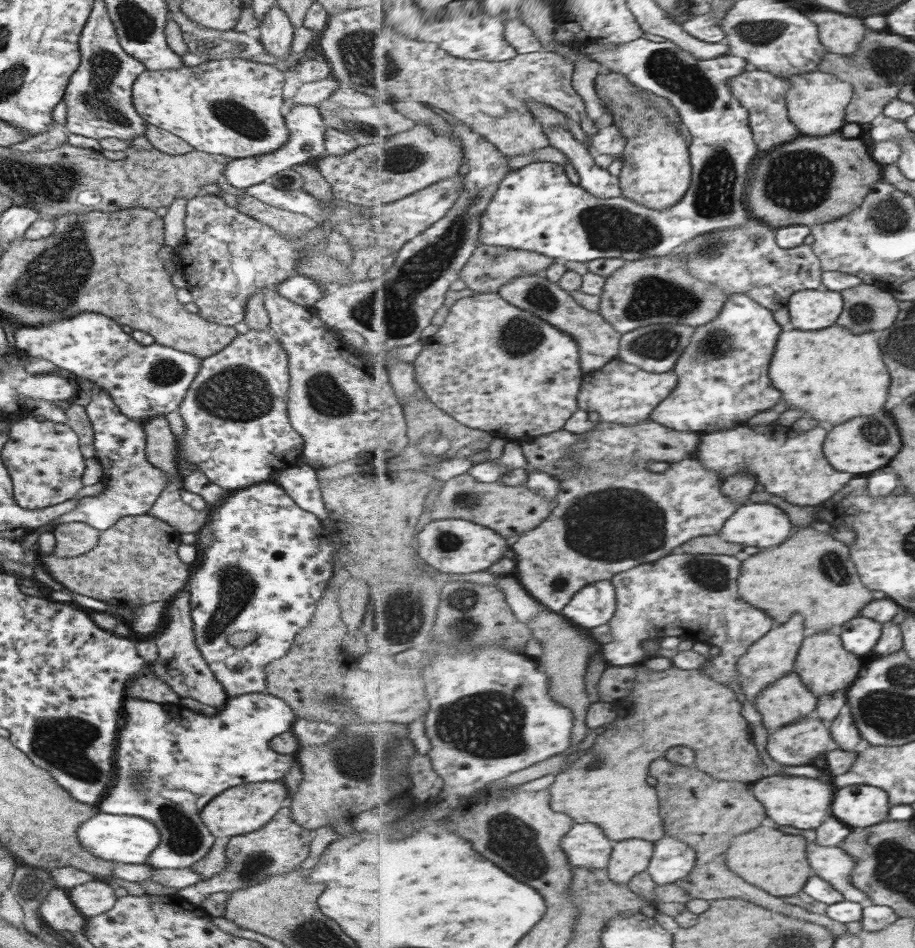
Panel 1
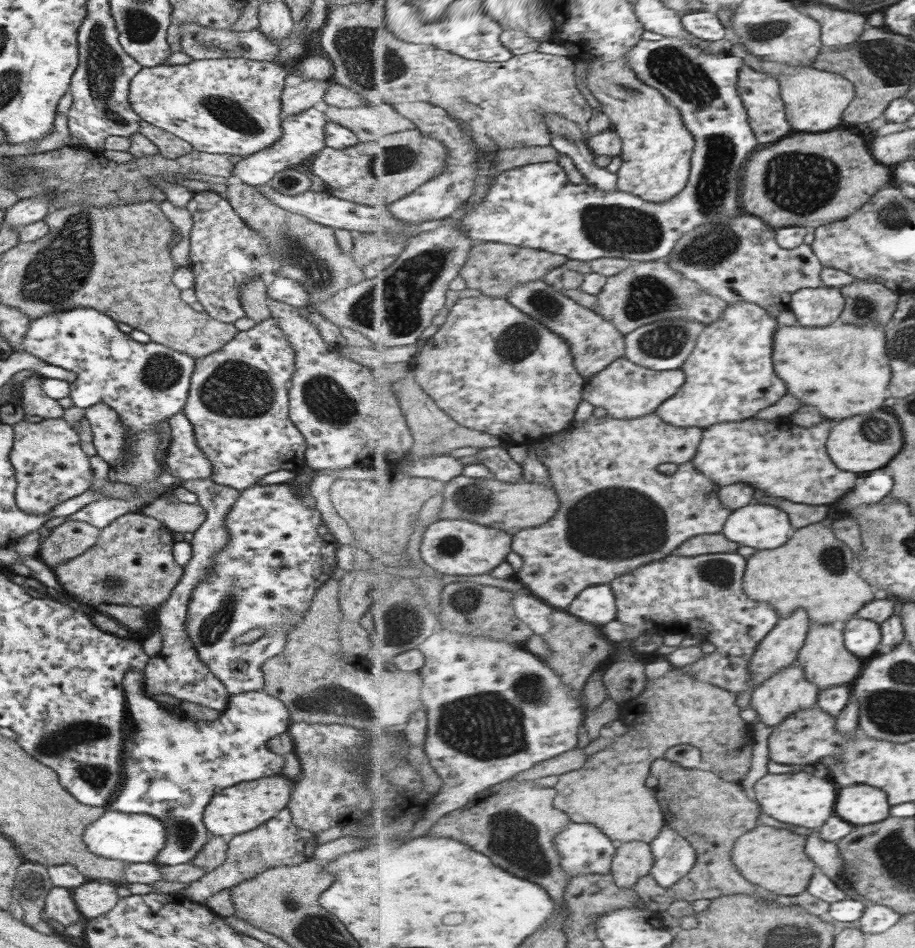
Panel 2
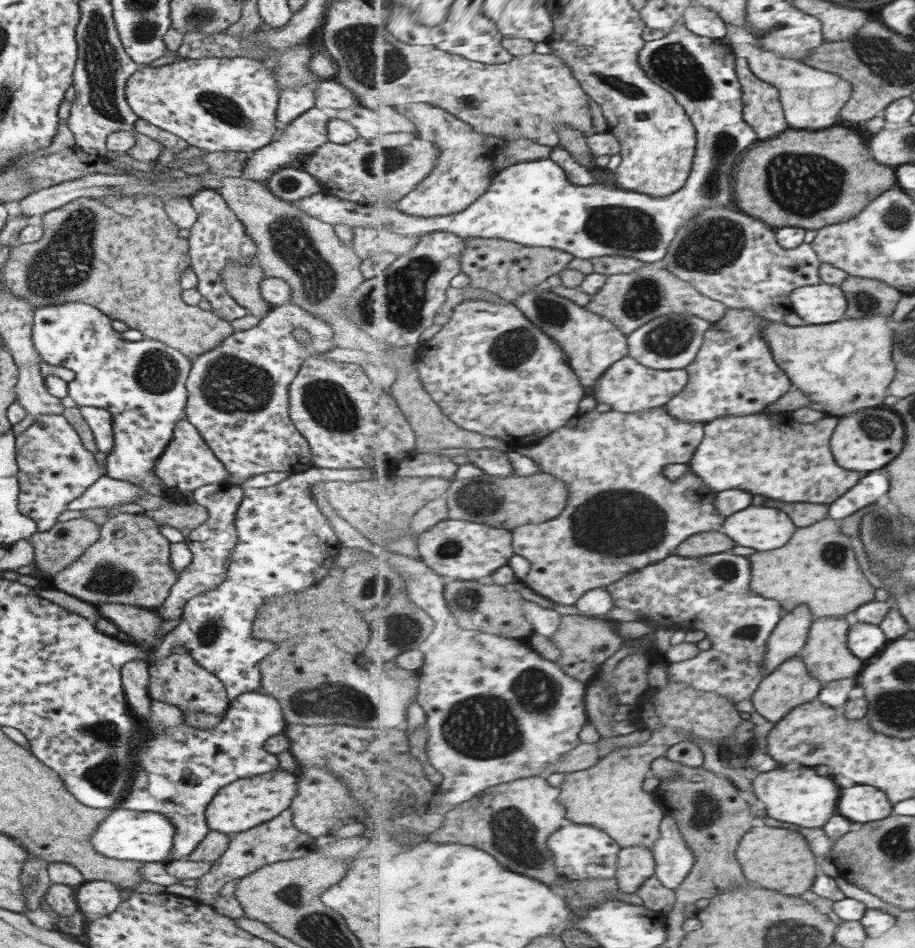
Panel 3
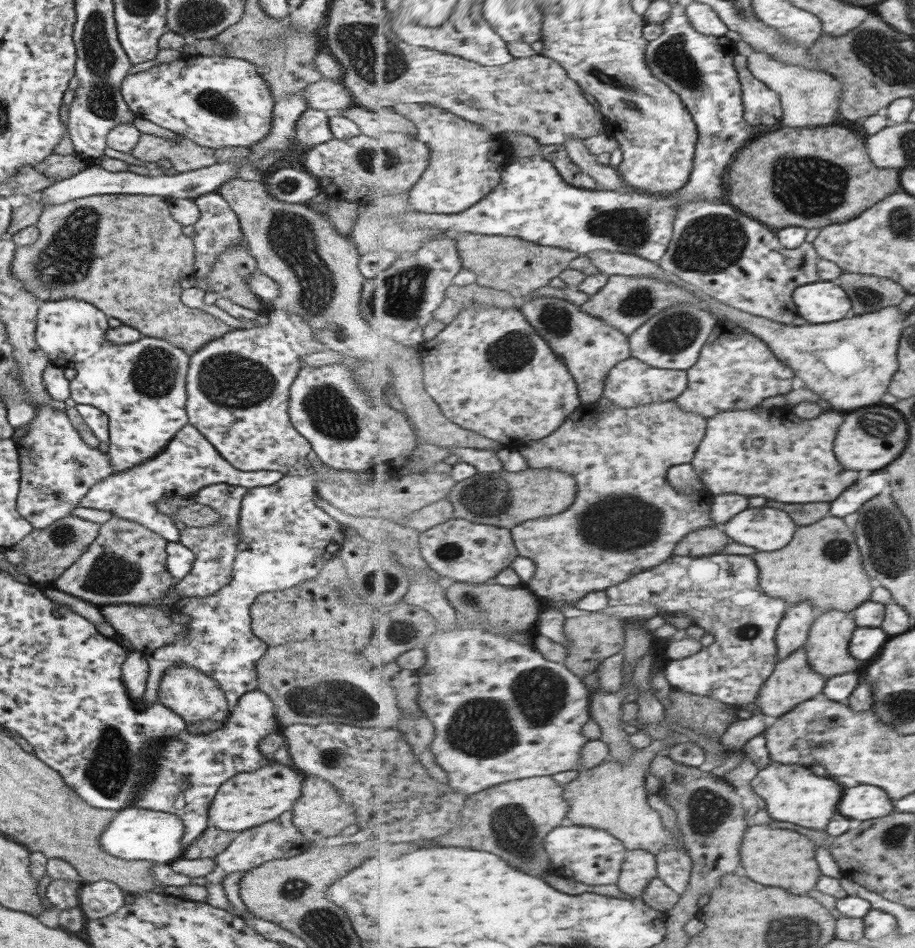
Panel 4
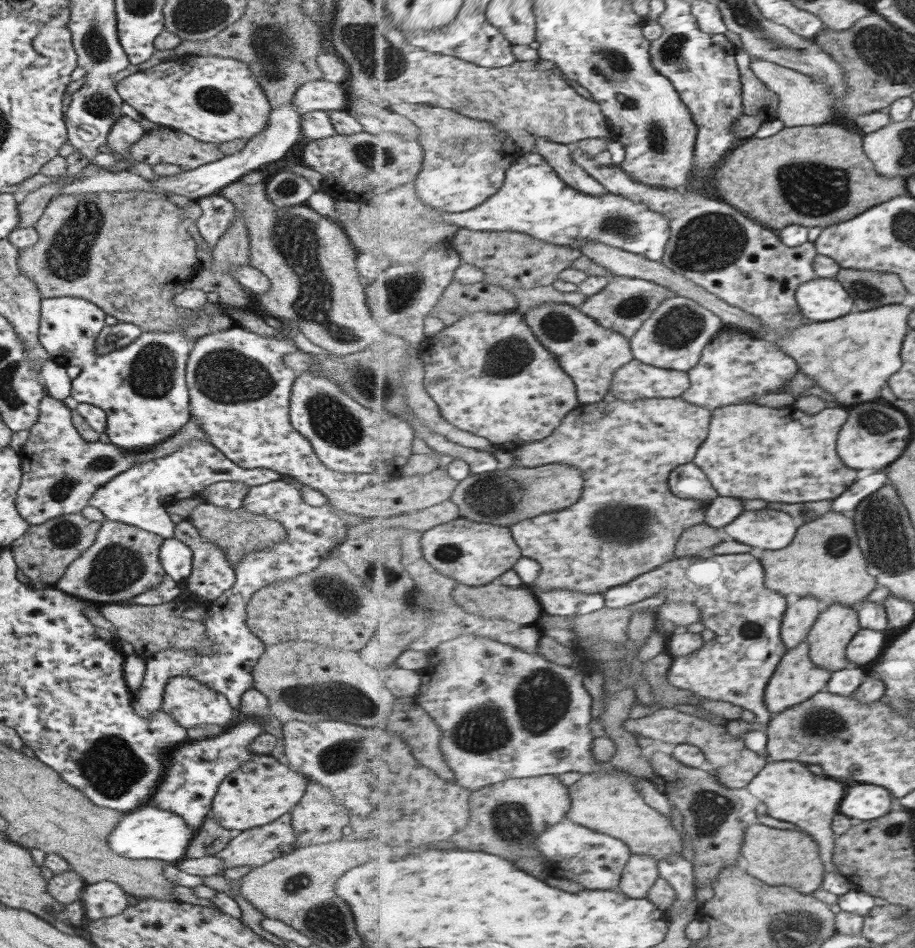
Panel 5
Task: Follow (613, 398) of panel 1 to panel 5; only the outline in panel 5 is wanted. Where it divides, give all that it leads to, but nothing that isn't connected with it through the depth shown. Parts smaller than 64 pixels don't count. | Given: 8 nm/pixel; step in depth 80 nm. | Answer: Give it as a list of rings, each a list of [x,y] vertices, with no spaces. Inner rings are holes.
[[[633,359],[615,373],[610,392],[619,400],[679,398],[691,388],[690,374]]]

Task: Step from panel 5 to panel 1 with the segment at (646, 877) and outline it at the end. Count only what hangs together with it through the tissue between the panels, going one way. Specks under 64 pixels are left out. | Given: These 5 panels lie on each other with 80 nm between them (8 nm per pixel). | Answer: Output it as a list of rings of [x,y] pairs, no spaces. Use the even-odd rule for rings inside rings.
[[[639,838],[617,841],[607,868],[610,879],[617,884],[630,883],[634,876],[645,872],[650,867],[651,861],[654,858],[654,848],[654,841]]]

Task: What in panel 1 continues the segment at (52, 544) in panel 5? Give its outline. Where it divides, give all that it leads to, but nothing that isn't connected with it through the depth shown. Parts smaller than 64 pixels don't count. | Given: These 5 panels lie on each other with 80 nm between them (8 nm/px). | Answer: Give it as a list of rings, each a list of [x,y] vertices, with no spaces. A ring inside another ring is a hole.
[[[70,522],[55,525],[51,532],[55,539],[53,556],[71,558],[90,551],[97,542],[98,531],[83,522]]]

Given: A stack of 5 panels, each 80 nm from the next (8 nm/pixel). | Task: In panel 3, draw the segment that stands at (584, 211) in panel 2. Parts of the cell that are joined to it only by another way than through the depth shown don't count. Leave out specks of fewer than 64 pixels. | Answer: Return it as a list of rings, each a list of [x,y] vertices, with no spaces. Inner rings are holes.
[[[684,22],[677,23],[665,37],[647,42],[639,53],[639,62],[647,76],[657,84],[663,85],[686,108],[687,114],[698,130],[698,145],[694,159],[693,171],[686,182],[686,187],[675,195],[665,198],[651,198],[645,194],[627,191],[618,186],[605,186],[603,183],[581,187],[570,184],[564,169],[557,161],[535,160],[515,164],[511,168],[498,171],[489,191],[465,211],[455,215],[418,217],[397,208],[383,205],[365,205],[325,195],[323,192],[309,195],[301,200],[289,202],[300,211],[321,222],[335,226],[347,224],[355,230],[369,227],[379,221],[388,224],[388,228],[401,235],[421,236],[431,232],[453,232],[462,236],[483,237],[484,239],[505,239],[532,247],[549,247],[574,254],[579,259],[593,259],[599,256],[627,256],[637,258],[646,264],[660,264],[666,259],[671,243],[689,219],[698,217],[706,208],[721,208],[733,204],[734,173],[743,155],[759,142],[758,133],[746,122],[744,103],[741,100],[741,82],[735,72],[735,52],[725,39],[702,37],[695,34]]]

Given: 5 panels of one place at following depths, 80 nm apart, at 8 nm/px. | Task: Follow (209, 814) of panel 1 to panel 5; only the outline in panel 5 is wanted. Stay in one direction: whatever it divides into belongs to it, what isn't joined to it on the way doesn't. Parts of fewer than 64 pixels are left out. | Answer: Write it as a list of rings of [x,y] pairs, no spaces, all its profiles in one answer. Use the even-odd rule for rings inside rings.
[[[253,755],[247,763],[239,765],[219,783],[211,801],[211,814],[219,824],[232,831],[244,831],[260,827],[281,814],[289,812],[306,794],[308,779],[292,771],[285,762],[271,755]]]

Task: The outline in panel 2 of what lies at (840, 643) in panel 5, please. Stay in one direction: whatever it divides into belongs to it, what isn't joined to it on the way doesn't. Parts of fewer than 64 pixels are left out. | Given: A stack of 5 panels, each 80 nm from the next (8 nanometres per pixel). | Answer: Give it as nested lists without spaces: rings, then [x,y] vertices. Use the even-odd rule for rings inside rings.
[[[813,624],[796,663],[805,670],[807,680],[825,690],[837,685],[853,684],[862,675],[863,662],[846,648],[844,628],[838,624]]]

